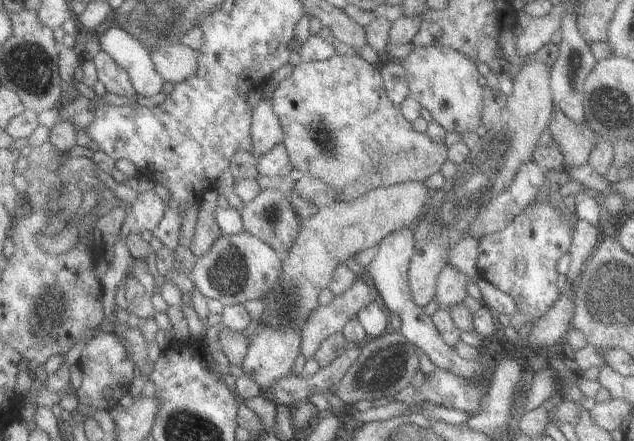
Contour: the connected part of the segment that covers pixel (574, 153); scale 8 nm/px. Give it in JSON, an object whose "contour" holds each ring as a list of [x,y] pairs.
{"contour":[[[554,107],[547,127],[562,154],[564,168],[582,166],[587,162],[590,150],[594,148],[594,132],[584,122],[572,122]]]}

